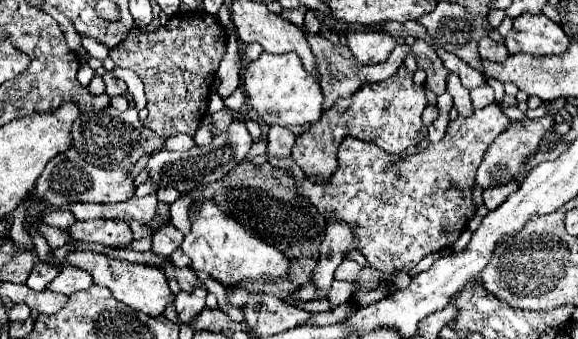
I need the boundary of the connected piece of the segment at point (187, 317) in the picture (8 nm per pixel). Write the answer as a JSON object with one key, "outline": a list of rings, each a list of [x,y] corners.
{"outline":[[[199,285],[195,287],[191,293],[181,291],[175,297],[175,307],[177,307],[177,315],[183,323],[191,323],[191,319],[205,307],[205,297],[207,297],[207,287]]]}

